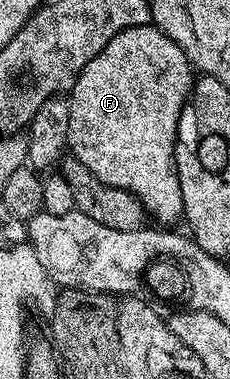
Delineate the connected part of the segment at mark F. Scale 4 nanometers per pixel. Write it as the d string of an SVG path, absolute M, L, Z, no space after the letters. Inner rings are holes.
M146 25L123 29L123 33L111 37L111 41L107 41L107 45L103 45L101 52L91 61L87 61L87 65L79 73L79 77L75 80L67 95L70 109L70 129L67 147L71 152L72 158L83 161L83 165L87 165L87 169L91 169L91 173L95 173L95 177L99 177L99 181L110 183L111 186L118 187L124 191L130 191L145 206L146 212L152 218L154 215L158 219L156 222L161 225L173 225L175 224L173 222L176 219L180 220L185 213L183 209L183 189L179 189L179 177L177 176L177 166L175 165L173 154L177 144L177 126L179 125L181 110L185 108L185 102L189 100L189 92L193 90L194 82L195 68L189 62L189 58L183 53L183 49L179 49L179 45L175 45L175 41L171 41L171 37L167 37L167 33L163 33L158 27Z

